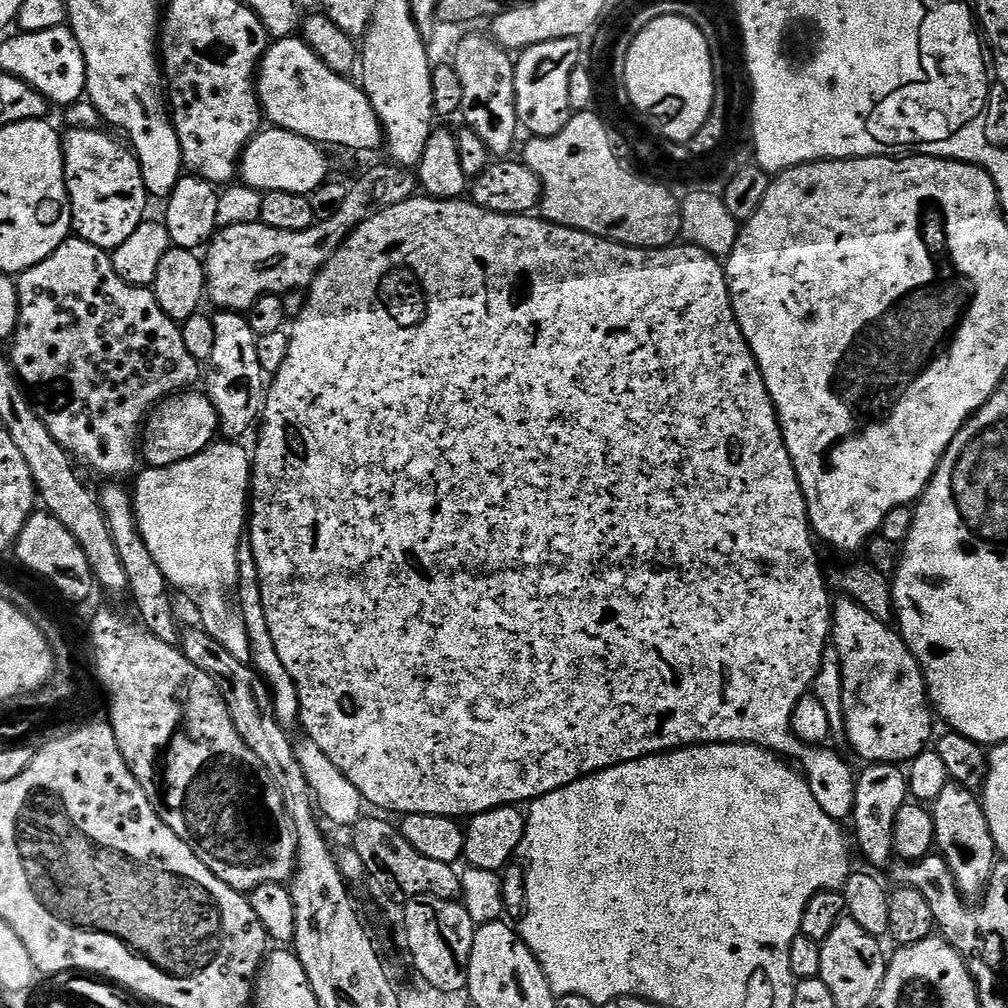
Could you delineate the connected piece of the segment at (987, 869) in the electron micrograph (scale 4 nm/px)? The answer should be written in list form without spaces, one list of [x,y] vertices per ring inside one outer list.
[[[949,782],[946,790],[942,790],[942,794],[931,801],[930,811],[936,831],[935,847],[939,855],[944,857],[946,866],[950,866],[960,895],[965,898],[979,897],[988,887],[990,874],[998,863],[996,843],[990,834],[981,797],[971,788]]]

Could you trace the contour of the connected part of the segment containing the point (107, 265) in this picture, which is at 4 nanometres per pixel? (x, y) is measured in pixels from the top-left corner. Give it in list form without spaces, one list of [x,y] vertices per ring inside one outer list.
[[[79,238],[65,240],[62,246],[58,246],[58,250],[54,250],[54,254],[50,254],[50,258],[46,258],[38,266],[19,273],[16,289],[20,299],[20,317],[16,332],[10,341],[10,359],[21,381],[29,389],[36,388],[37,394],[48,403],[48,409],[43,409],[42,415],[50,434],[54,434],[54,438],[68,451],[69,456],[75,458],[81,465],[89,464],[94,471],[108,476],[104,478],[120,478],[116,476],[128,475],[131,477],[137,471],[138,441],[141,439],[142,429],[152,409],[167,396],[191,389],[195,385],[192,383],[196,379],[197,383],[202,376],[201,365],[190,354],[190,350],[186,350],[186,342],[182,342],[181,325],[164,313],[162,306],[156,300],[156,293],[151,288],[139,288],[123,280],[118,270],[114,270],[114,262],[105,249]]]

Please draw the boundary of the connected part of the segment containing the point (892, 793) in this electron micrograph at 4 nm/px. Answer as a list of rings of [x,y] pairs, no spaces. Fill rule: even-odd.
[[[865,763],[863,767],[864,769],[859,769],[856,778],[850,825],[852,824],[852,832],[856,835],[855,851],[857,848],[861,858],[866,863],[873,864],[868,866],[876,869],[893,859],[894,822],[898,818],[898,810],[902,810],[902,806],[910,800],[908,778],[905,769],[898,764]]]

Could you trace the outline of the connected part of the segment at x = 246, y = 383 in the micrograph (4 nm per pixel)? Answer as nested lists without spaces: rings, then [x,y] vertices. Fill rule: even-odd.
[[[220,310],[212,316],[214,326],[214,354],[206,362],[202,384],[218,414],[219,435],[236,442],[257,427],[264,410],[266,373],[258,362],[257,337],[250,328],[247,315],[242,312]],[[265,379],[265,380],[264,380]],[[208,387],[208,388],[207,388]]]

